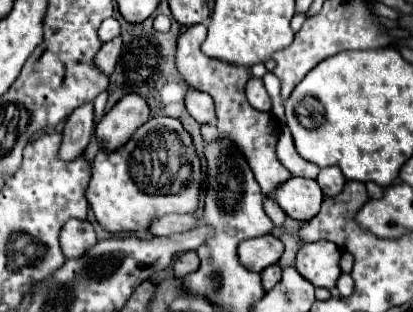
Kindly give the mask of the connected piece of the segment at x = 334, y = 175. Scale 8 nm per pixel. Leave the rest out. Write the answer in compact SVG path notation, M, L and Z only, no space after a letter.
M325 167L321 169L319 177L317 177L317 183L321 185L321 191L323 195L327 197L333 197L333 195L339 195L343 191L343 185L345 185L345 175L341 173L339 167Z

